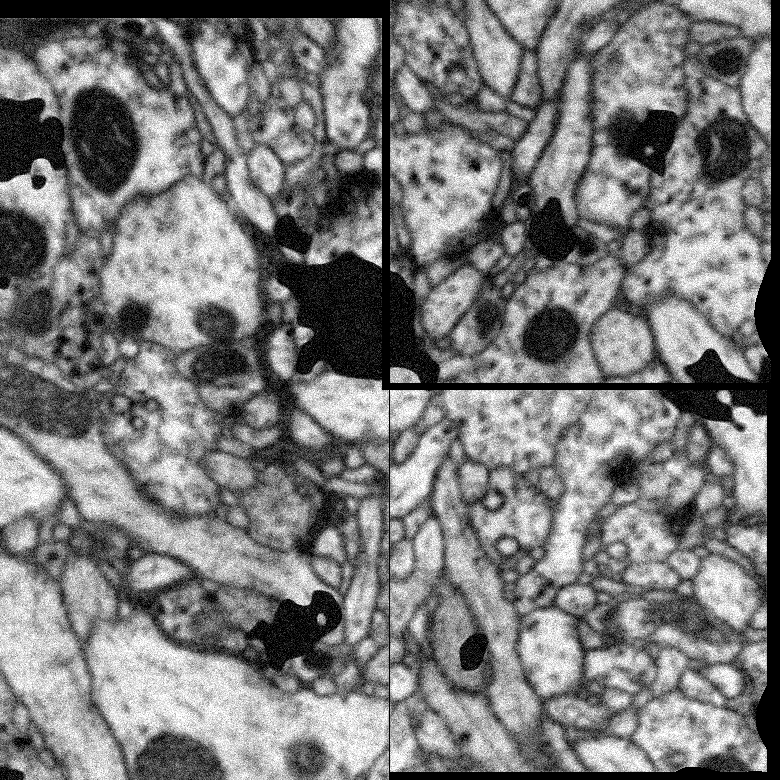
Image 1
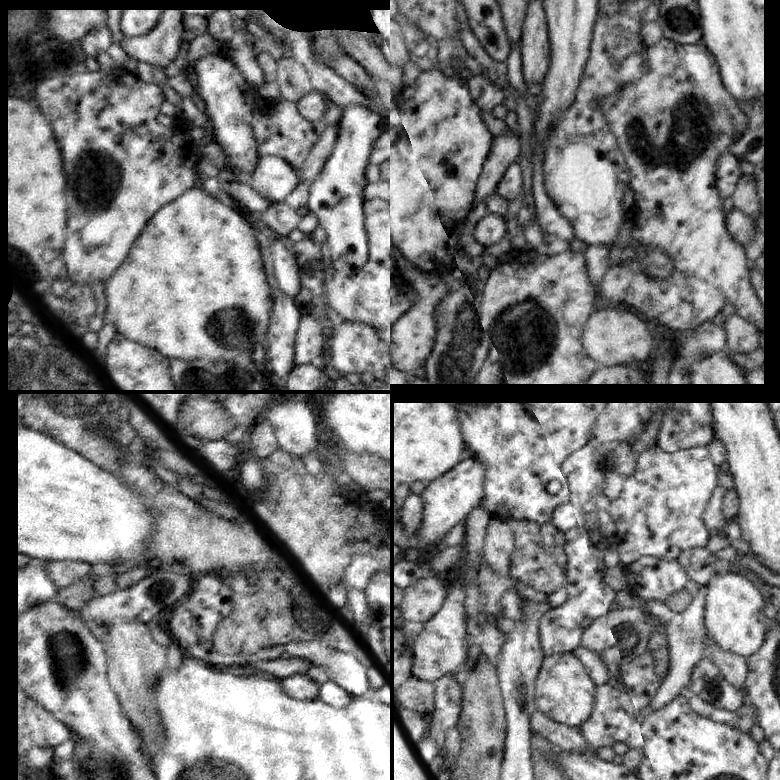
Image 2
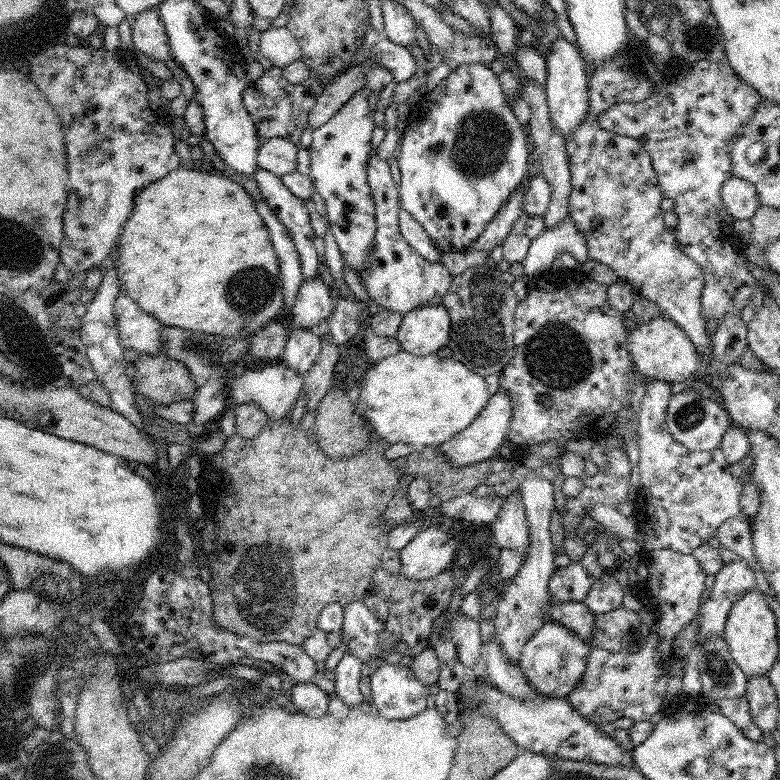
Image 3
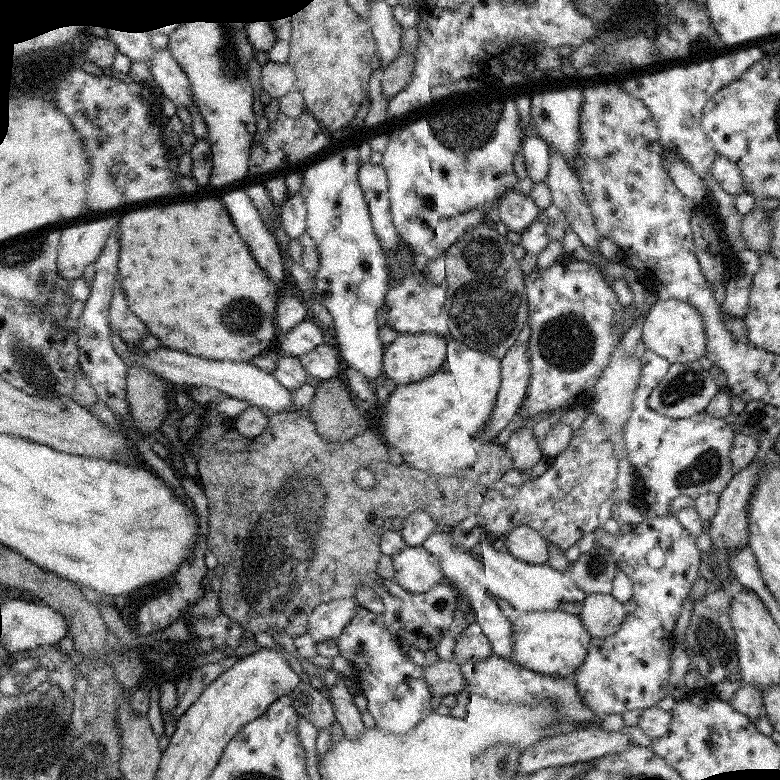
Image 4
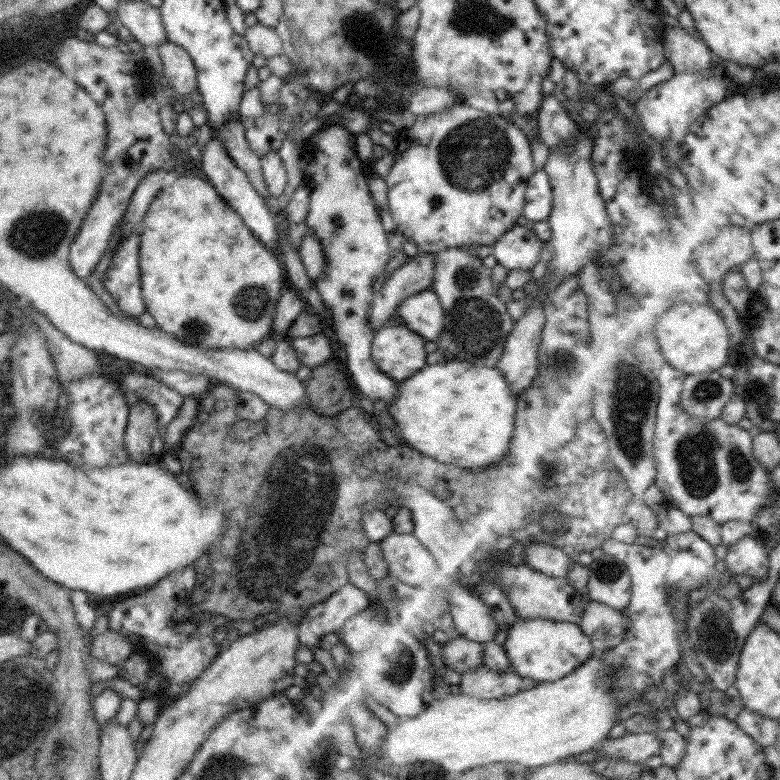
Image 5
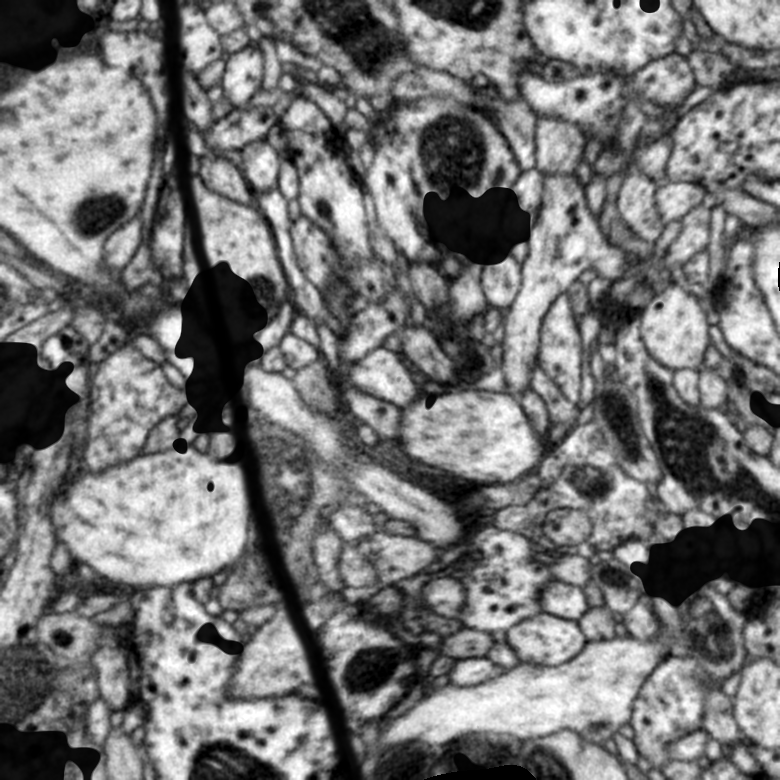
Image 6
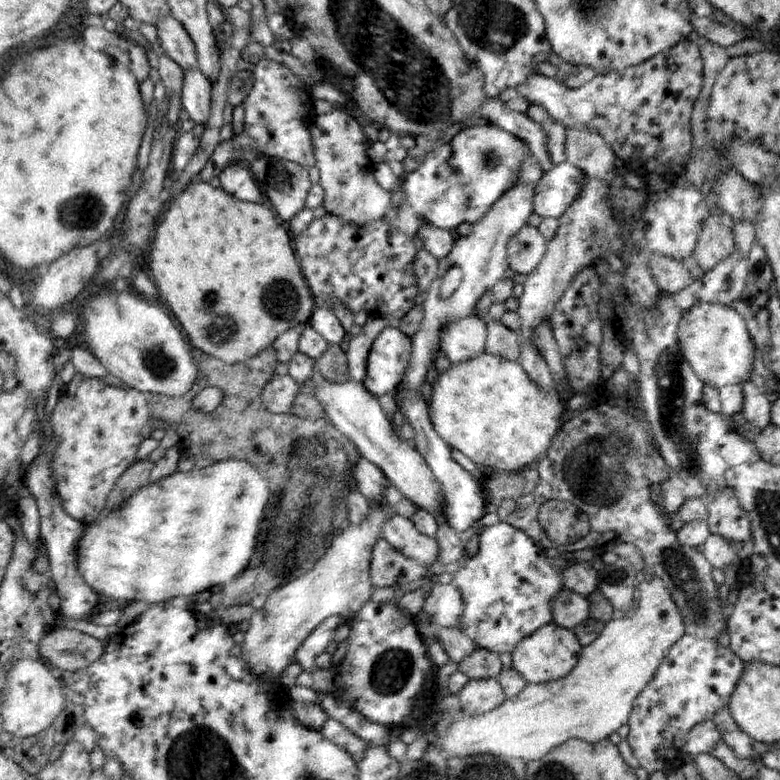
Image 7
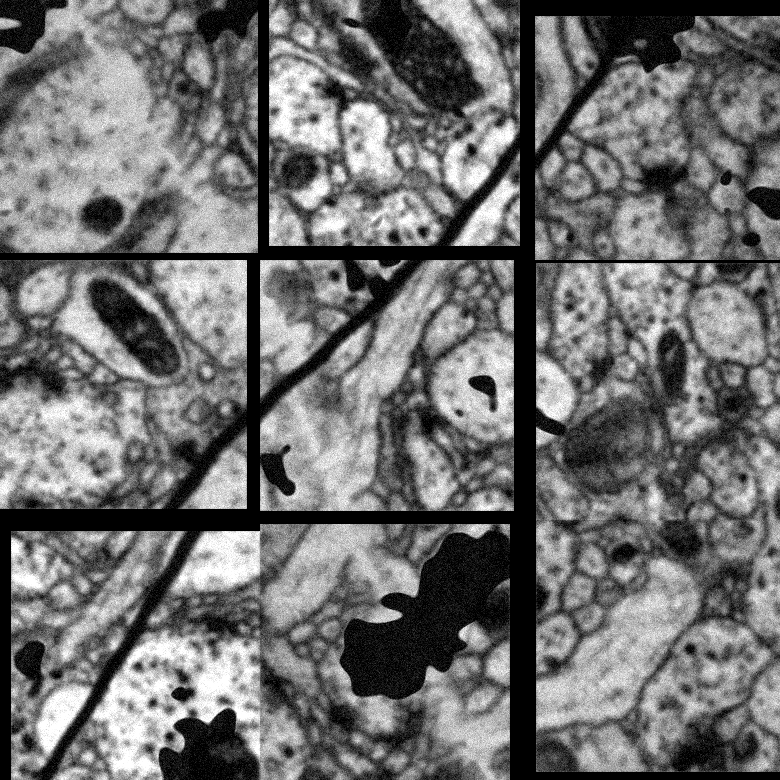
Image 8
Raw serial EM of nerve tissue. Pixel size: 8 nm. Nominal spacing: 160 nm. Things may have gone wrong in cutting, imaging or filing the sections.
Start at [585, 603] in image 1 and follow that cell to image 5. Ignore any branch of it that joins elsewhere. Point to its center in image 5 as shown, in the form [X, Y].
[609, 583]

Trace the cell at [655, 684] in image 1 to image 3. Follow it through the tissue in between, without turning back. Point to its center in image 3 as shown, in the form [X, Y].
[739, 577]

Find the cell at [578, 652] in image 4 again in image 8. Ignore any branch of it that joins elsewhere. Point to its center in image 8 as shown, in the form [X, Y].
[540, 650]

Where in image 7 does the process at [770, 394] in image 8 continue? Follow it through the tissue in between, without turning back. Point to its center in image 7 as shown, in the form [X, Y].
[757, 408]

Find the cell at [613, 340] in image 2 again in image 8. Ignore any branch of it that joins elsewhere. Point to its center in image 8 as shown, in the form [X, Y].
[728, 327]

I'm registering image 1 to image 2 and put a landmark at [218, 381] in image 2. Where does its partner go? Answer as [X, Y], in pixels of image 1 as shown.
[218, 375]

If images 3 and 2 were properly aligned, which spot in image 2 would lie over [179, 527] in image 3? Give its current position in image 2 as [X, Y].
[223, 526]

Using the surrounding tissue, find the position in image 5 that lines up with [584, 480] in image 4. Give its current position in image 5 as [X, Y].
[595, 495]

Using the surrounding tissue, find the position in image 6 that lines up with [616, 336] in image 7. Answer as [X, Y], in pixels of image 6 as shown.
[594, 344]

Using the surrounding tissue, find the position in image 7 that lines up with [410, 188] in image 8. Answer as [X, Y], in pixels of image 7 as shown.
[392, 205]

